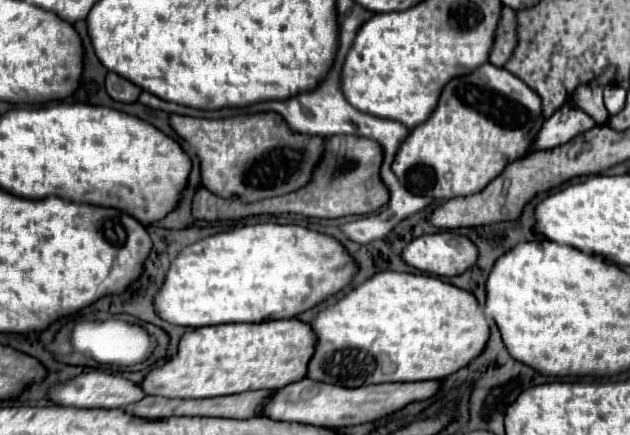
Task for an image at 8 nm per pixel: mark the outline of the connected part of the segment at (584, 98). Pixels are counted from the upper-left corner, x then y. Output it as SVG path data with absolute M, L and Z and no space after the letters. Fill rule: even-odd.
M592 83L592 87L580 87L574 95L574 103L588 113L596 123L606 123L608 121L608 111L602 103L602 91L606 83Z

